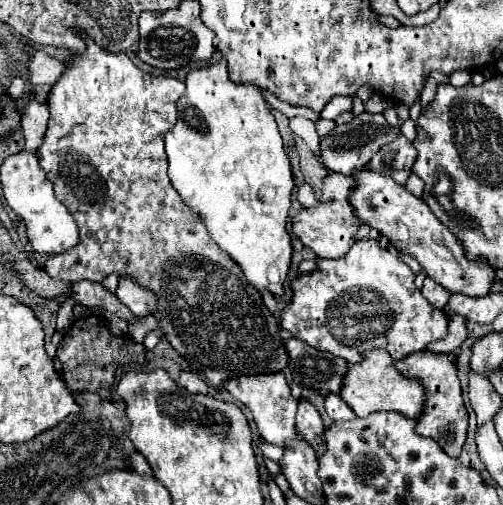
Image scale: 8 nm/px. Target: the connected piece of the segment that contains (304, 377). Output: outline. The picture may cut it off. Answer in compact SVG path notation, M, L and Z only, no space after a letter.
M287 339L285 349L289 355L289 371L295 383L327 393L339 393L347 361L331 353L321 353L299 339Z

